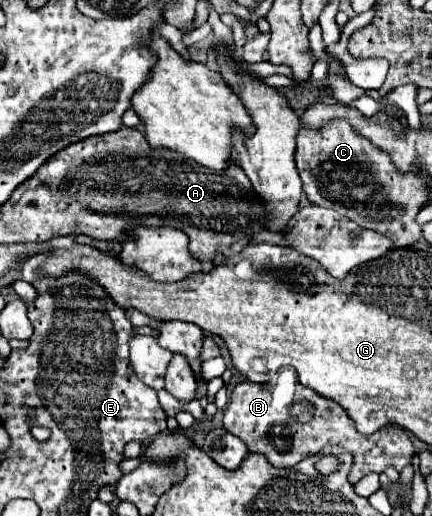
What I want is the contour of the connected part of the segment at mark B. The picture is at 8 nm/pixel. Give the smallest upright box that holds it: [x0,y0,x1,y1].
[224,369,414,483]

